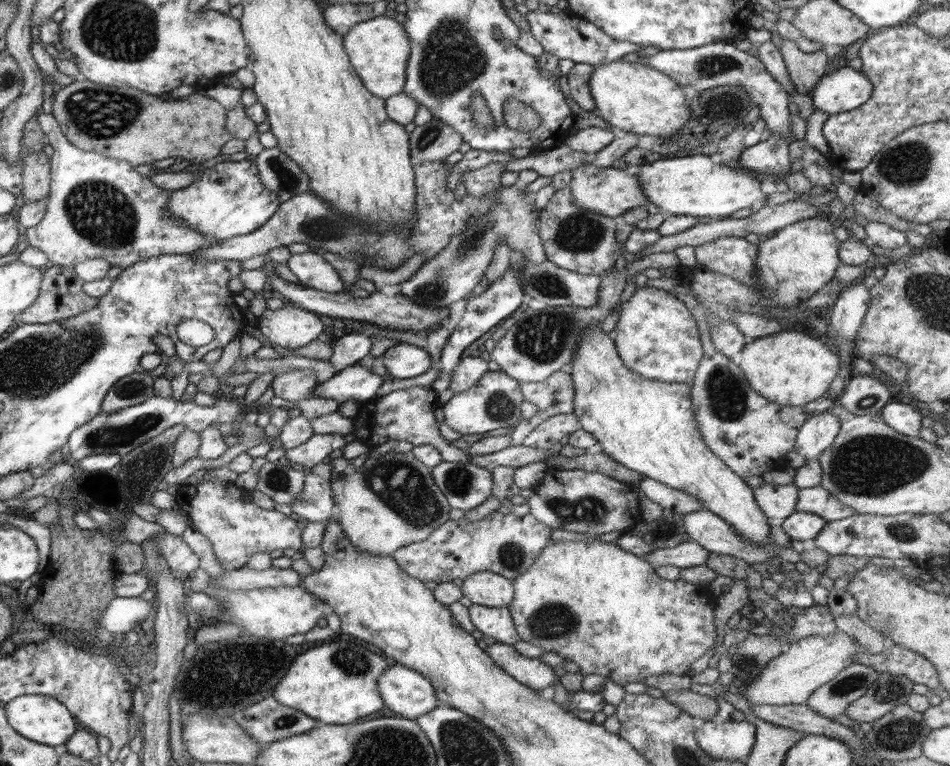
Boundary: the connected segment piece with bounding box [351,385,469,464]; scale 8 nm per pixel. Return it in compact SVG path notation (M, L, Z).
M414 386L407 389L399 389L385 396L379 398L368 399L360 403L360 410L351 418L354 424L354 430L352 435L356 437L356 440L363 442L370 449L374 449L384 442L390 442L390 440L407 440L412 446L420 446L422 444L431 444L435 446L441 454L441 457L446 462L462 462L469 463L468 455L462 449L457 448L448 442L440 434L439 422L436 421L434 415L435 409L441 406L438 394L436 394L430 387Z

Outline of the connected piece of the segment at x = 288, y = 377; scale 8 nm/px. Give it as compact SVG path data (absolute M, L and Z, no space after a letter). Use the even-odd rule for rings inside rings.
M297 370L275 376L271 386L274 396L298 402L314 396L313 390L322 382L313 370Z

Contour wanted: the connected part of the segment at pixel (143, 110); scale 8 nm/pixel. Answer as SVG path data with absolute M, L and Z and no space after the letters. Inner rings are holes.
M79 76L72 84L56 89L52 100L51 114L56 117L70 143L80 150L95 151L108 158L128 162L132 167L154 164L168 158L190 160L194 167L198 167L205 161L220 156L222 146L233 138L225 127L227 110L200 89L184 98L173 99L146 94L135 88L96 84Z

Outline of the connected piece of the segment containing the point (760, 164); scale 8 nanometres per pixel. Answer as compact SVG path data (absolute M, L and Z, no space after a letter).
M771 134L765 142L758 142L742 152L740 167L746 172L759 172L767 175L790 174L792 159L789 157L788 140L782 140L777 134Z

